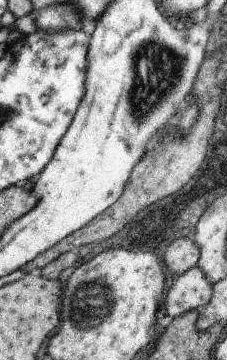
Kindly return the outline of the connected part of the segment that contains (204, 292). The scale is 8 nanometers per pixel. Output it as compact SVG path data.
M196 266L178 275L166 292L165 311L175 319L182 313L201 310L211 297L211 284Z

